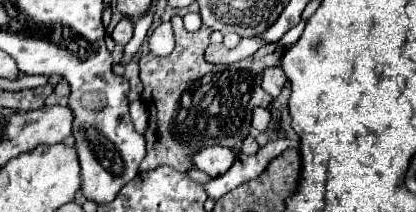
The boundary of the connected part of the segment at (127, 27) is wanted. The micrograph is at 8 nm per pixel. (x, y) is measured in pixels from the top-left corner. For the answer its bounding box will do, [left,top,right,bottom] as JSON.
[111,19,133,45]

